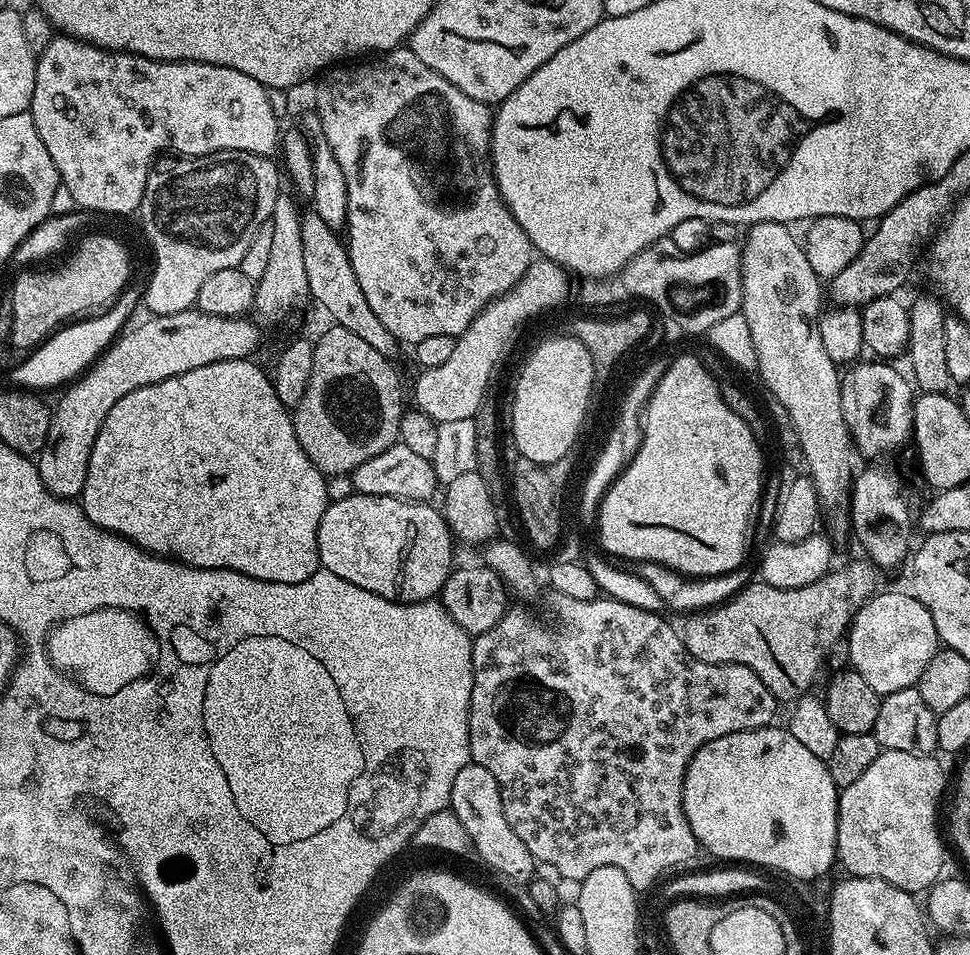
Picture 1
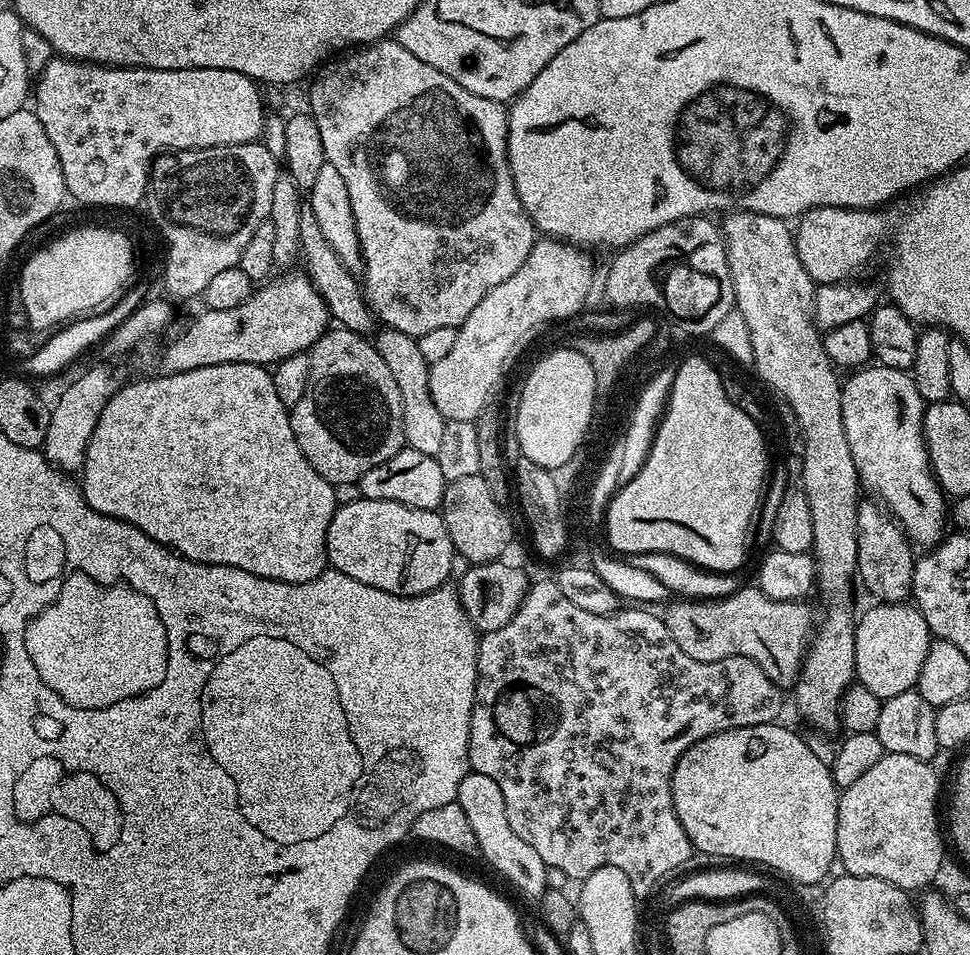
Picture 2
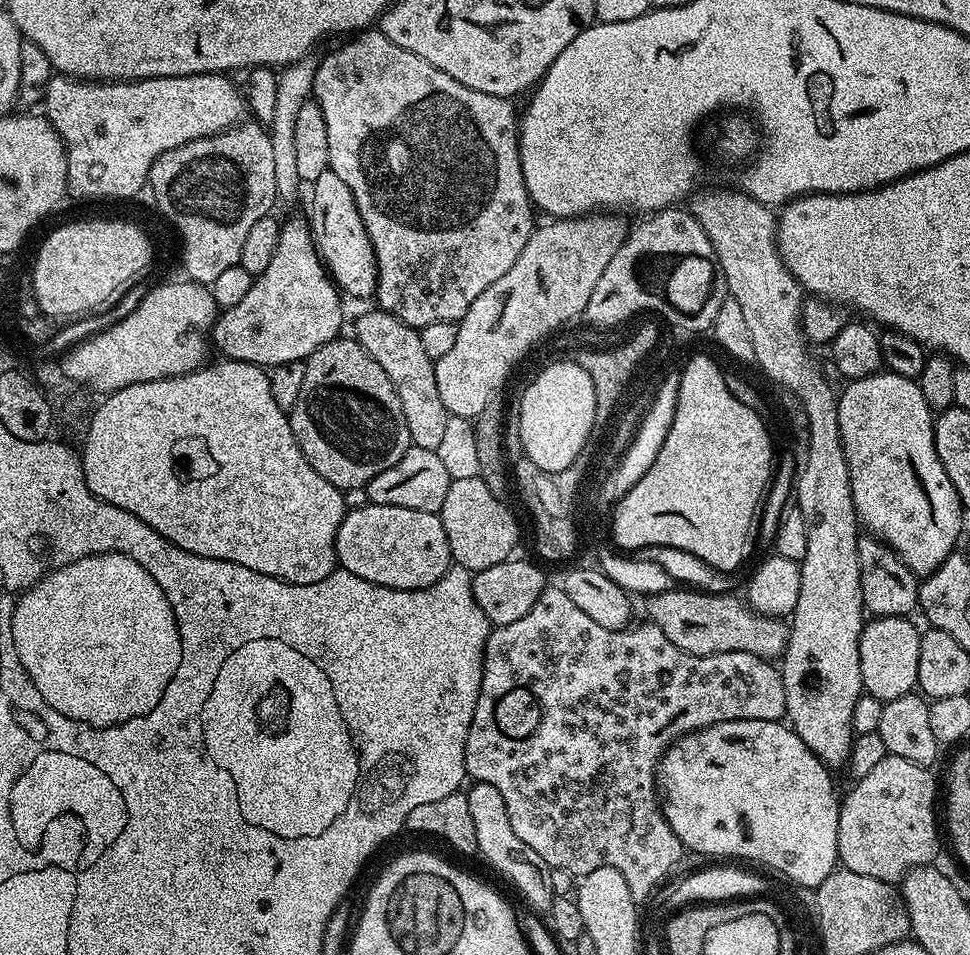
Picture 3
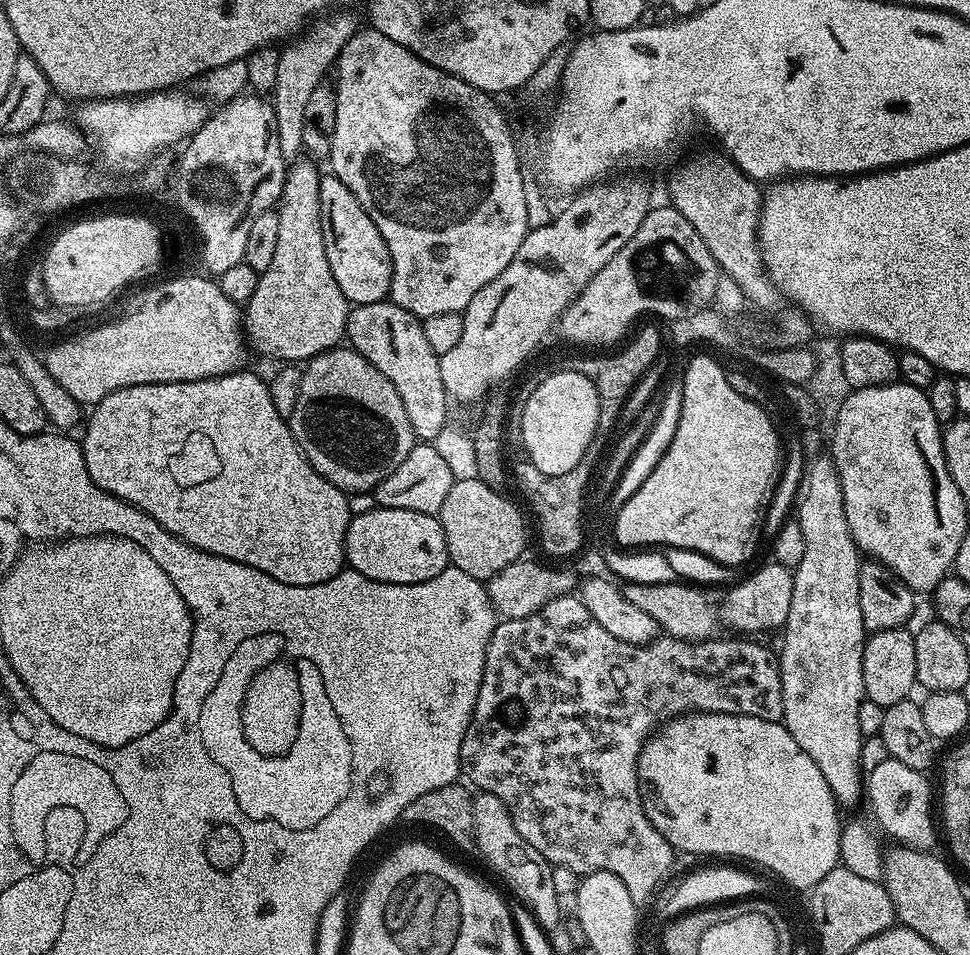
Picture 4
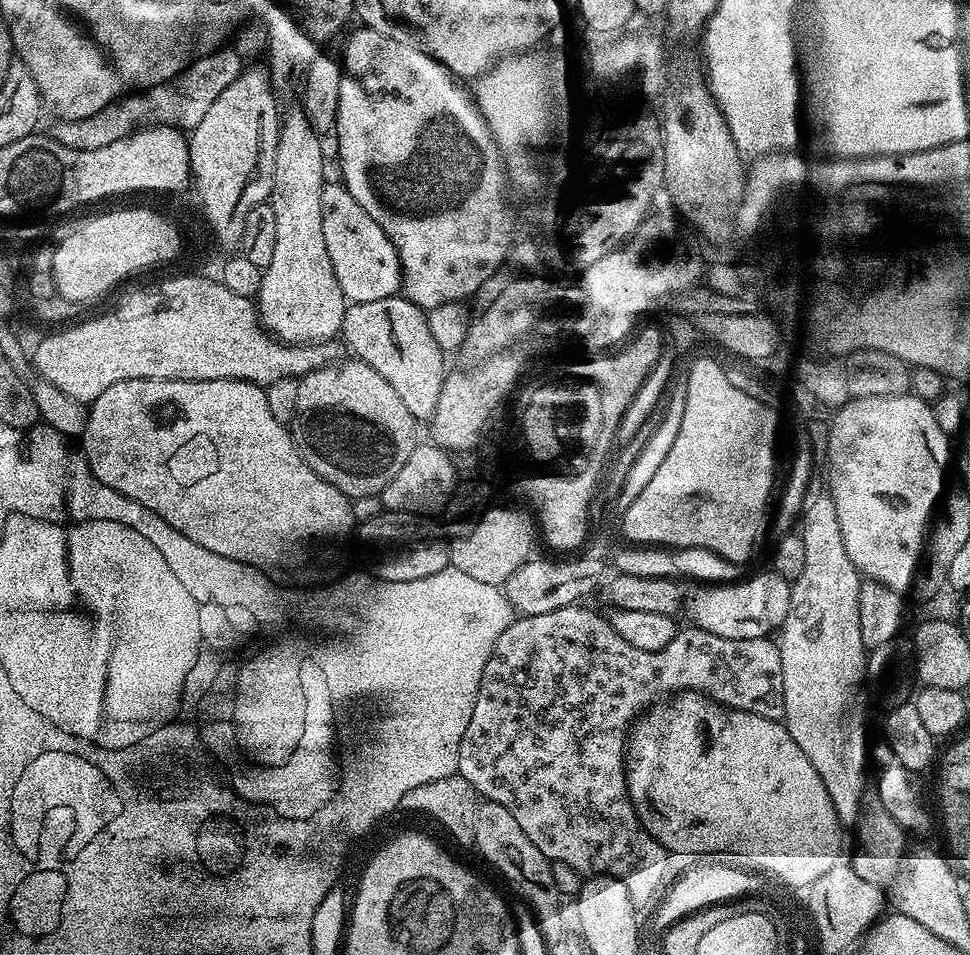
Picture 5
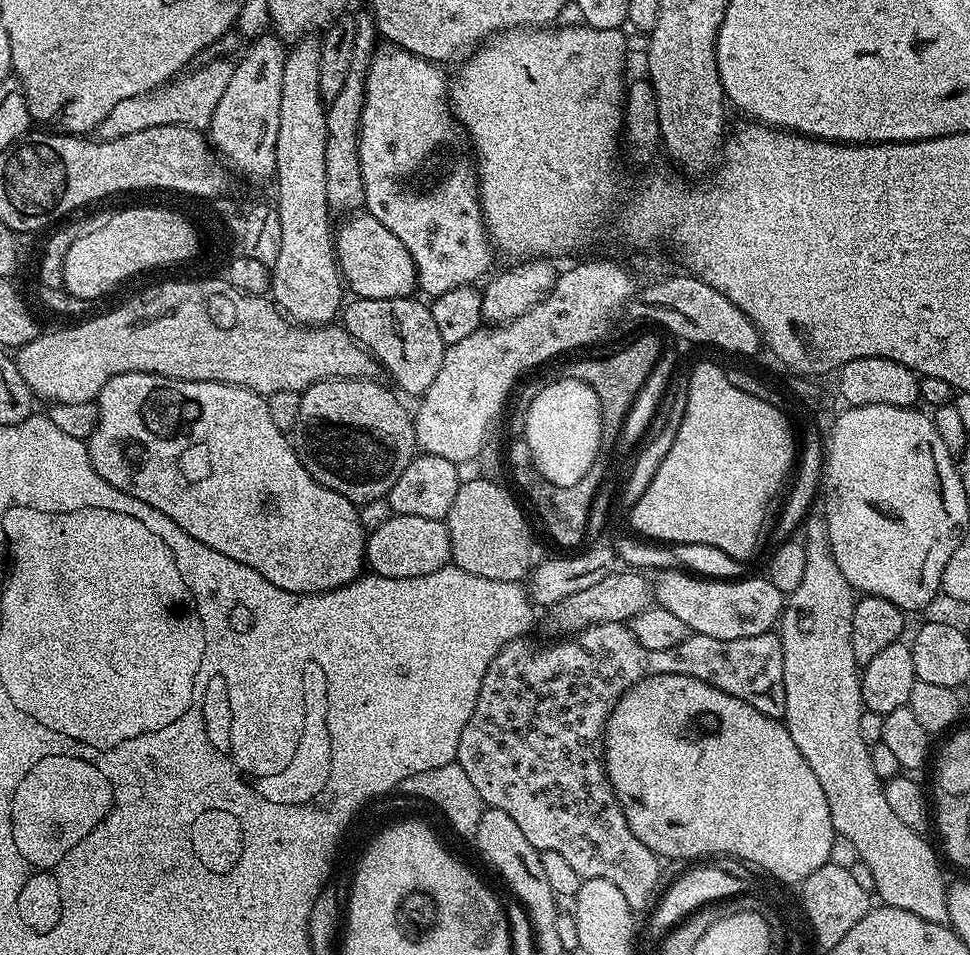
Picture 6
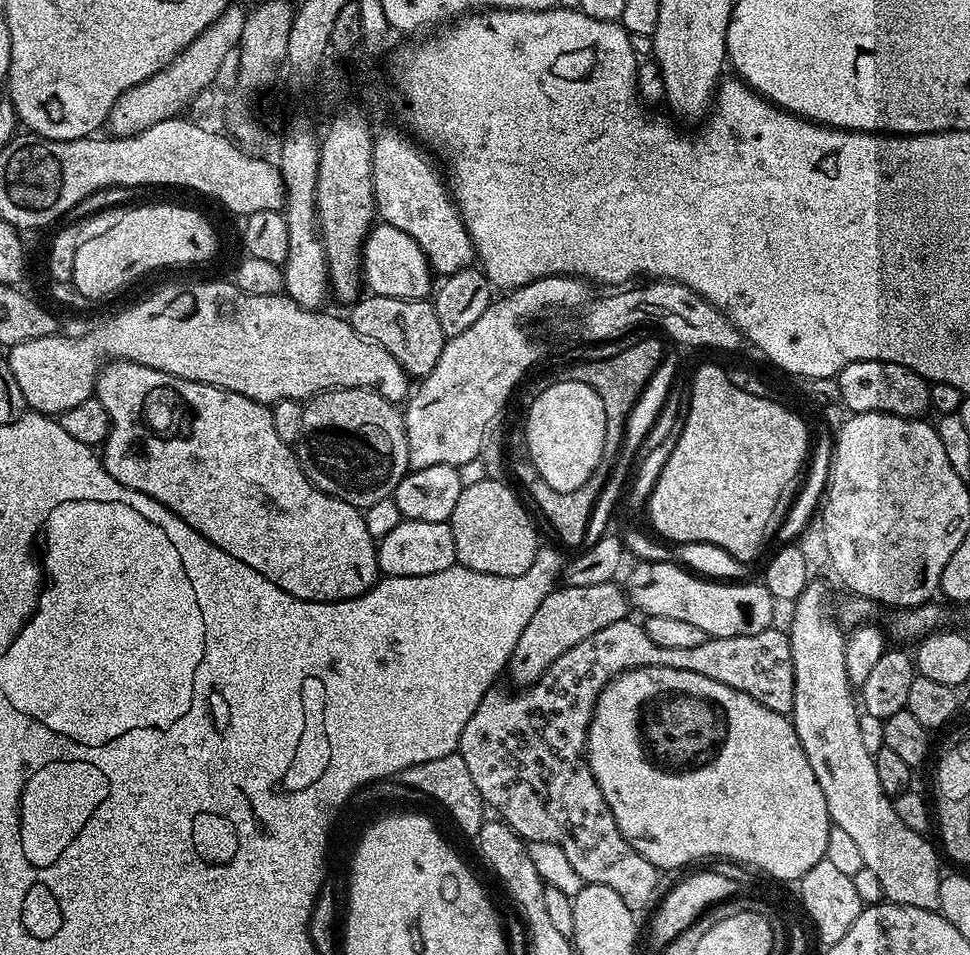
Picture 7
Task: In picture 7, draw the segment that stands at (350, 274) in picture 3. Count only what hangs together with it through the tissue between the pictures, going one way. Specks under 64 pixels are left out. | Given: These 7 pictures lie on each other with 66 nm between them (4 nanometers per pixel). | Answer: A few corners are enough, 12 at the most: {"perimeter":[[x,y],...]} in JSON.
{"perimeter":[[377,223],[362,249],[373,296],[422,300],[434,273],[422,246]]}

